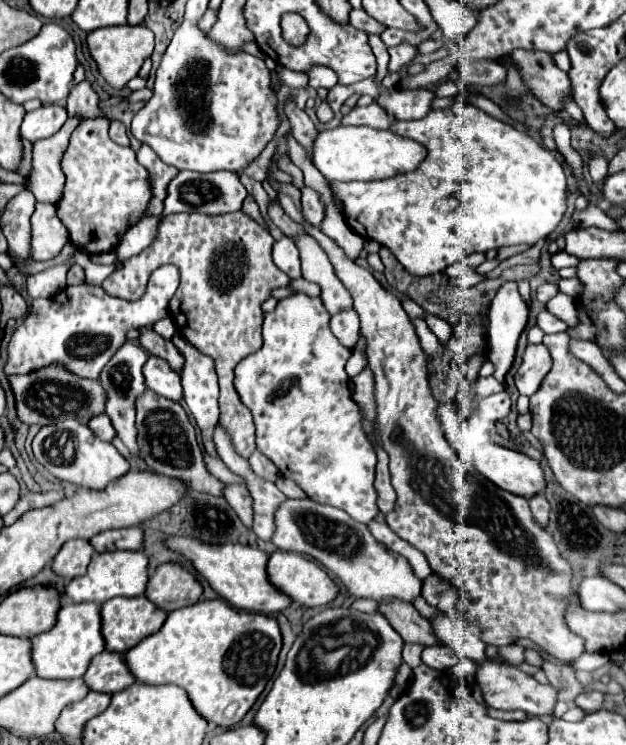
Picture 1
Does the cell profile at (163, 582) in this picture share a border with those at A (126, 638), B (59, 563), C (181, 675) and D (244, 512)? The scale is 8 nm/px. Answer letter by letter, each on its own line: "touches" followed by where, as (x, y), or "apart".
A: touches (155, 605)
B: apart
C: touches (186, 606)
D: apart

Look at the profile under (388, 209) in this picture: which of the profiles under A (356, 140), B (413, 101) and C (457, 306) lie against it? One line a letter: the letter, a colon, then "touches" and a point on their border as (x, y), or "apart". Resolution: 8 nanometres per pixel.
A: touches (397, 173)
B: touches (415, 119)
C: touches (404, 266)

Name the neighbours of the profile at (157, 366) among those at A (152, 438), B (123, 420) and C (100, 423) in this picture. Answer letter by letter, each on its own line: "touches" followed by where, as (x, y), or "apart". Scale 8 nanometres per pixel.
A: touches (162, 396)
B: touches (144, 374)
C: apart

